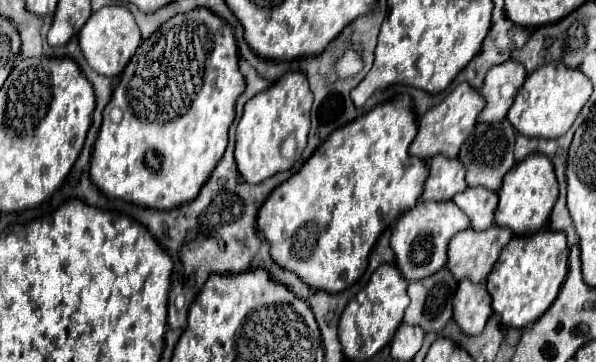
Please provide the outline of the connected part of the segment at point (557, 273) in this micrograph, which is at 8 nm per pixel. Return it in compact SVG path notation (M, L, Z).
M537 231L525 237L513 237L501 251L493 271L487 277L487 293L491 295L491 309L499 315L503 327L521 329L535 323L555 301L561 283L567 275L567 237L563 231Z

